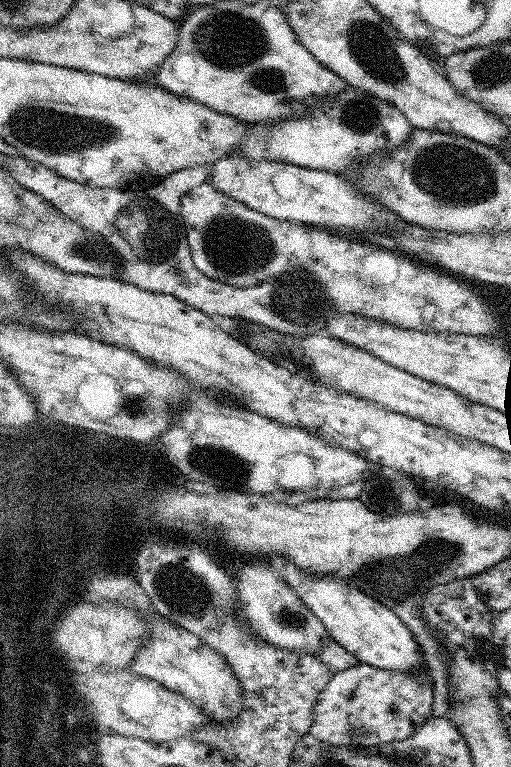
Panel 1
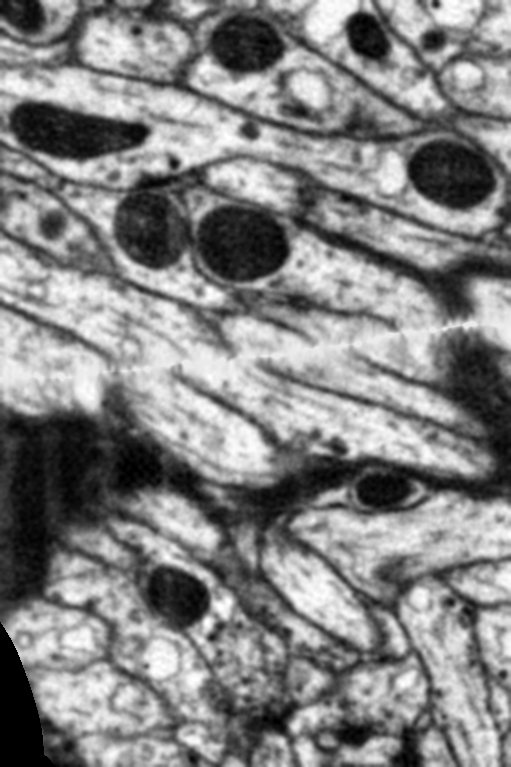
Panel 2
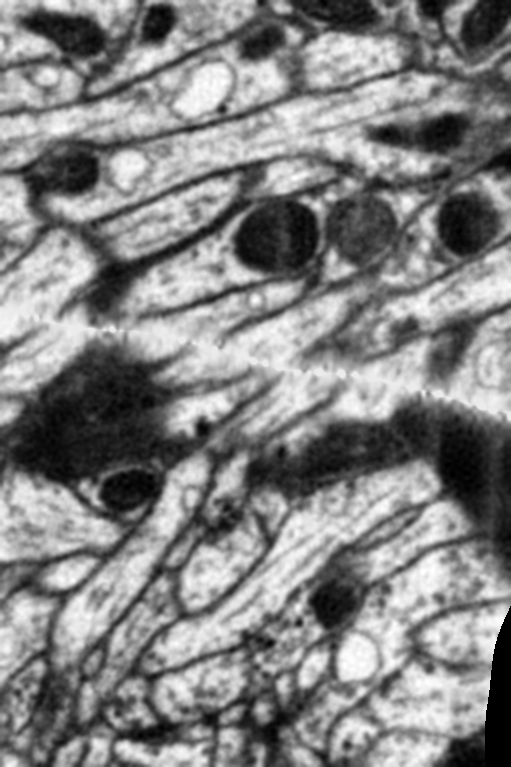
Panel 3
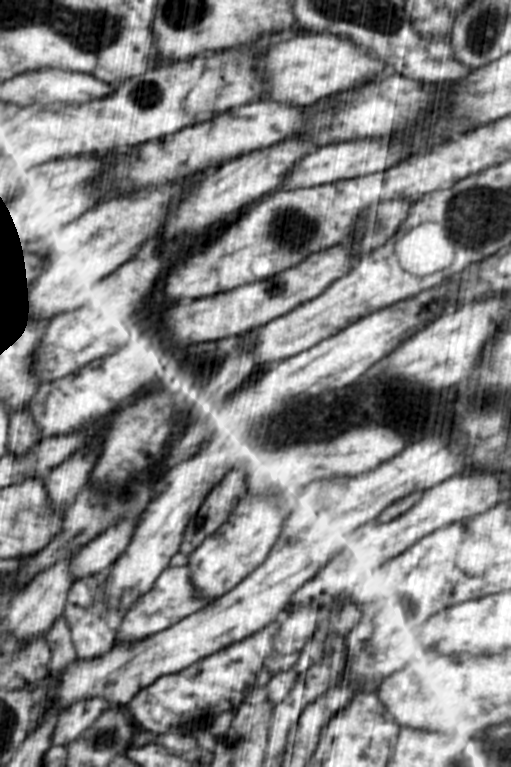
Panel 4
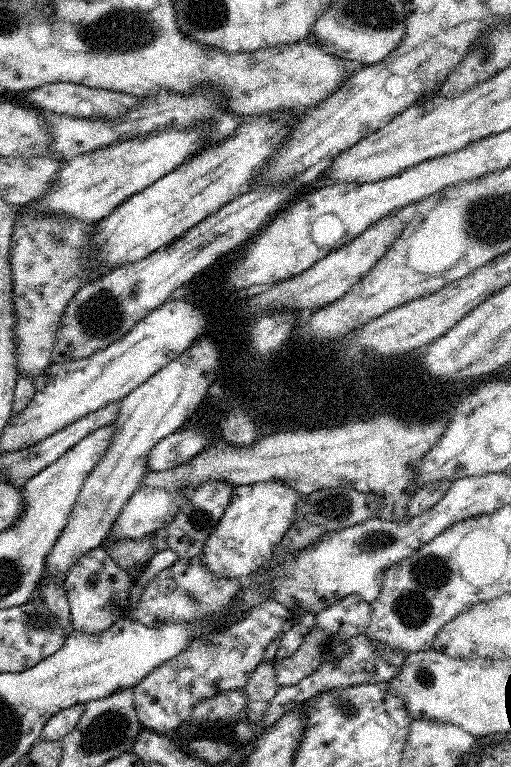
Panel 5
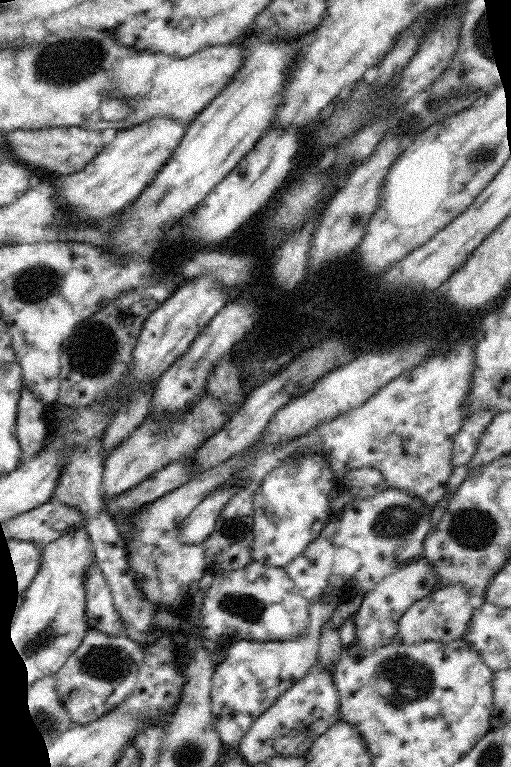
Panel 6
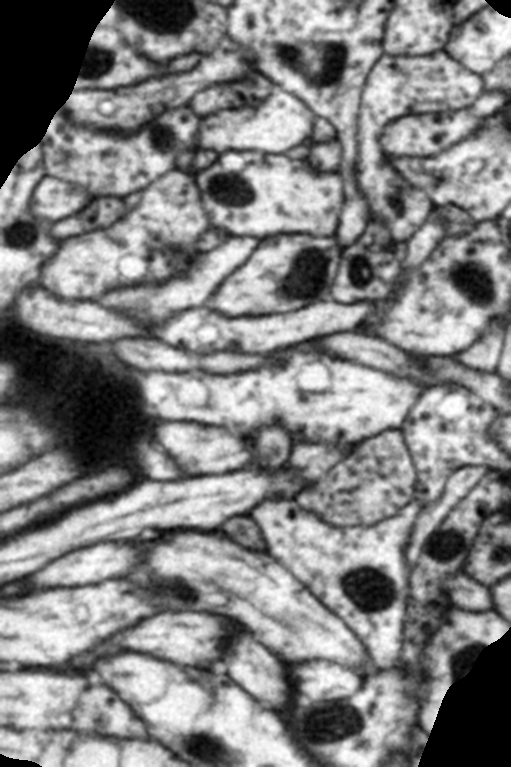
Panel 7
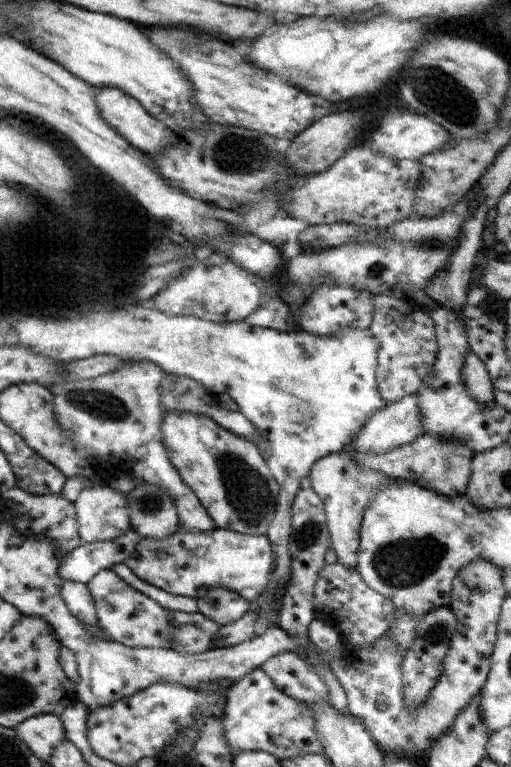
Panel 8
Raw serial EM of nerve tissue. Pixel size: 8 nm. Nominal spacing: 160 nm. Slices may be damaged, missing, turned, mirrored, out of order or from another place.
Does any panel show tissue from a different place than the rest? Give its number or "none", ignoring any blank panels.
none

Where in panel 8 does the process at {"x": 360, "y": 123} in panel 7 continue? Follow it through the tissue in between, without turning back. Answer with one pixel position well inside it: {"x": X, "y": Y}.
{"x": 257, "y": 717}

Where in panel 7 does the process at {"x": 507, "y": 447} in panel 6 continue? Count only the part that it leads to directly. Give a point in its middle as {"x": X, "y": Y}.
{"x": 52, "y": 198}

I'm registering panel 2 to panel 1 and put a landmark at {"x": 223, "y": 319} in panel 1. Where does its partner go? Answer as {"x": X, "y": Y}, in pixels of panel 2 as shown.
{"x": 230, "y": 319}

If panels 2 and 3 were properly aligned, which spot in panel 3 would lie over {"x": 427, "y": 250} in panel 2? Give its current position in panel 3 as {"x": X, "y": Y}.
{"x": 82, "y": 249}

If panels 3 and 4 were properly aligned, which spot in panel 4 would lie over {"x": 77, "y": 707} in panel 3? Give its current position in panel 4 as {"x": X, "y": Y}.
{"x": 73, "y": 711}

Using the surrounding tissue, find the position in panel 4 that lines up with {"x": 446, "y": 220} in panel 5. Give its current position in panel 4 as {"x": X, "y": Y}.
{"x": 442, "y": 215}

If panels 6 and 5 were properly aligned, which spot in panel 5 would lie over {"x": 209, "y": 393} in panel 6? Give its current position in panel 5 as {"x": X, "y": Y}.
{"x": 208, "y": 383}

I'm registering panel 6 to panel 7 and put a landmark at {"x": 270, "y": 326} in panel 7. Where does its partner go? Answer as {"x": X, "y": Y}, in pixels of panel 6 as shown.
{"x": 277, "y": 439}

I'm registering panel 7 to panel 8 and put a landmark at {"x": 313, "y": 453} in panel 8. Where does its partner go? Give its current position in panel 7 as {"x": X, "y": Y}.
{"x": 337, "y": 343}

